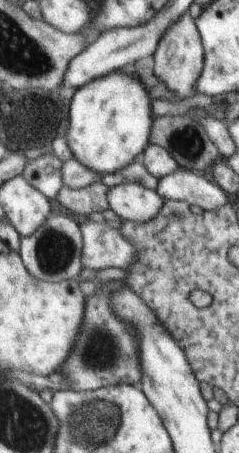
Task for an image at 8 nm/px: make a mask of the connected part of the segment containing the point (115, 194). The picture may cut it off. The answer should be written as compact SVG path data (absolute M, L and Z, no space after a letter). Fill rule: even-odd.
M123 183L111 187L107 193L108 208L123 221L146 223L157 216L164 198L156 190L137 183Z

